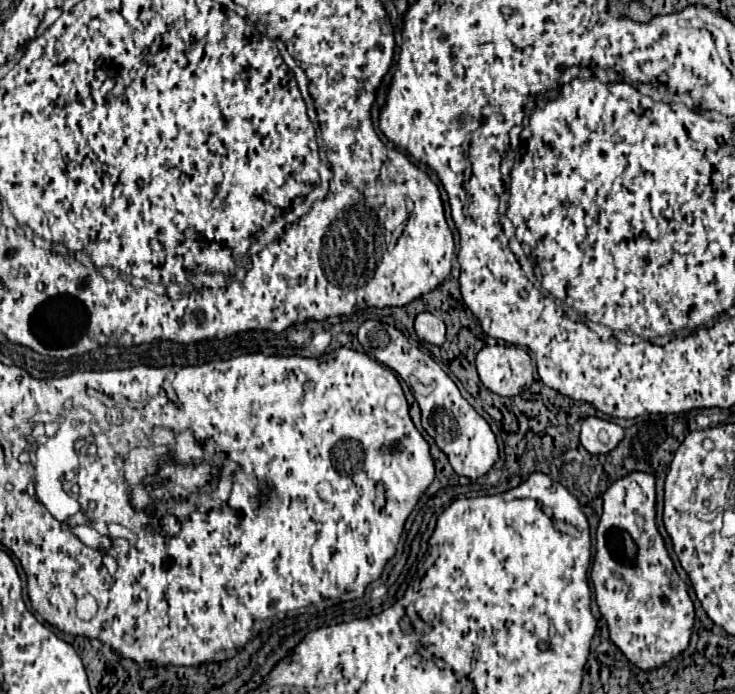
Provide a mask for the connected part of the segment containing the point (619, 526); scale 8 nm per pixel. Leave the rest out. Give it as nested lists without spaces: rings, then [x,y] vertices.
[[[630,472],[614,480],[602,494],[602,500],[602,518],[596,530],[596,556],[592,564],[596,604],[608,624],[610,640],[628,662],[646,672],[656,670],[688,648],[694,628],[694,604],[688,596],[688,586],[674,570],[664,538],[656,528],[656,478],[648,472]]]

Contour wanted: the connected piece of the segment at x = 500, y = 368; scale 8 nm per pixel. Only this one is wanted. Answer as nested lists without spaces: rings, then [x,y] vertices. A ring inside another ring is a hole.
[[[484,346],[476,354],[476,368],[482,384],[500,396],[518,396],[532,384],[532,360],[518,346]]]

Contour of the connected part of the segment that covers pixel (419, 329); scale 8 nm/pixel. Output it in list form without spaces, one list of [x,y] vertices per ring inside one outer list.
[[[420,312],[414,320],[414,330],[418,334],[420,340],[428,342],[428,344],[436,344],[440,346],[446,340],[446,328],[444,322],[436,316],[432,316],[430,312]]]

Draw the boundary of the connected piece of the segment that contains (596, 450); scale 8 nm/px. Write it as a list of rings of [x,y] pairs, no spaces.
[[[588,416],[582,420],[580,442],[590,454],[608,454],[618,446],[622,438],[624,438],[624,428],[610,420],[598,416]]]

